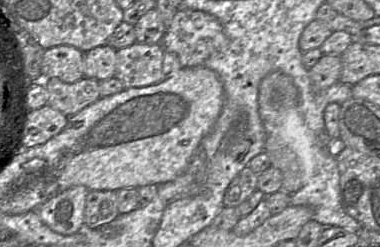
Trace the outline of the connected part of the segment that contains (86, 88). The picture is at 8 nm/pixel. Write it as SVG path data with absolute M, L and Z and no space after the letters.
M88 77L74 83L57 78L44 78L49 92L48 105L71 117L100 98L100 81Z

